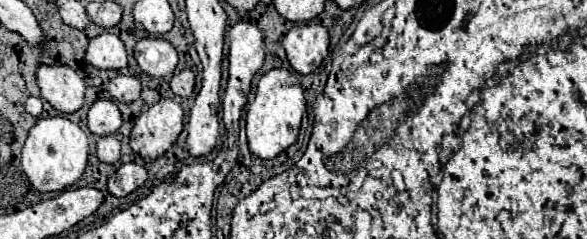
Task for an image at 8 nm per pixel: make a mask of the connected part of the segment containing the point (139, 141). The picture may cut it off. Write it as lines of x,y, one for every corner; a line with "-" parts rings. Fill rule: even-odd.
163,98
143,112
131,130
131,148
143,158
163,156
183,130
183,108
171,98

